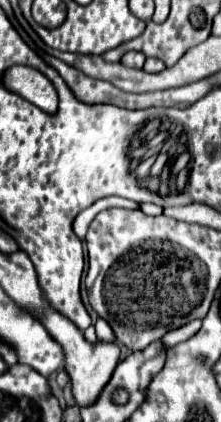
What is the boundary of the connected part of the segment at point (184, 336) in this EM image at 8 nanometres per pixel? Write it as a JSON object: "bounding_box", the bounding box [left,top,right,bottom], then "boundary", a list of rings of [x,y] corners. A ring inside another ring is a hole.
{"bounding_box":[161,321,201,347],"boundary":[[[191,321],[189,325],[183,325],[181,329],[173,329],[173,331],[165,333],[165,337],[163,337],[161,341],[163,341],[167,347],[173,347],[173,345],[177,345],[177,343],[187,341],[189,337],[193,337],[199,329],[201,329],[201,321]]]}

